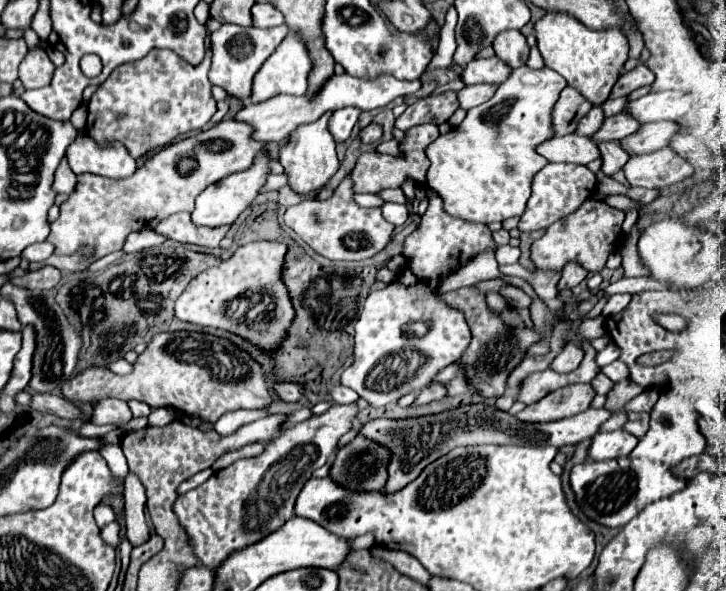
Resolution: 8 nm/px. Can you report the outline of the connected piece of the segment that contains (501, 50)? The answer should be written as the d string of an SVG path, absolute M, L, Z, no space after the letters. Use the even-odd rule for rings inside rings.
M502 32L494 44L492 44L496 56L506 62L512 70L520 68L526 64L530 48L526 44L526 38L520 32Z

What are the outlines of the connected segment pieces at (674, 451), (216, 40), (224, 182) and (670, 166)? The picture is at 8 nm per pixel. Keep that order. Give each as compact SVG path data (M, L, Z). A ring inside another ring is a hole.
M672 392L662 394L658 404L654 406L654 410L650 414L650 428L638 440L638 446L630 452L630 458L648 458L652 462L660 462L660 464L666 464L666 466L676 466L684 458L704 454L706 438L700 434L698 424L694 420L698 420L698 412L696 412L692 400L678 398Z
M222 24L216 32L212 32L210 40L214 46L214 56L212 56L212 70L210 70L210 82L216 86L222 86L230 96L236 96L240 100L250 98L250 86L254 74L260 70L260 66L268 60L268 56L278 48L278 44L286 38L288 30L286 26L276 26L276 28L244 28L236 24Z
M264 148L256 158L254 164L244 170L244 172L236 172L232 176L226 176L214 184L210 184L198 198L196 198L196 208L192 212L192 220L194 224L200 226L222 226L222 224L232 224L252 202L254 198L260 194L262 186L266 184L266 178L270 176L270 150Z
M662 148L658 152L650 152L644 156L632 156L624 166L624 174L630 186L666 188L670 184L682 182L684 178L692 176L694 168L686 160L676 156L674 150ZM678 162L684 164L678 166ZM678 168L680 168L680 176L678 176Z

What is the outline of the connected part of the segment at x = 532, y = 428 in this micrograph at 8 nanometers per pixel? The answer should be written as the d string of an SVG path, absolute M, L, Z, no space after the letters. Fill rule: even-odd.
M462 404L458 408L420 416L420 418L406 418L406 420L388 420L388 418L376 418L368 420L360 428L360 436L374 440L376 444L384 446L390 452L390 464L388 464L388 482L386 490L394 492L398 488L404 488L412 480L418 478L418 474L438 460L440 456L448 454L450 450L458 446L474 446L474 444L514 444L514 446L554 446L562 448L568 444L578 444L586 438L592 438L600 424L604 424L612 414L606 408L588 408L584 414L576 414L570 418L554 420L554 422L522 422L516 416L498 410L494 404Z

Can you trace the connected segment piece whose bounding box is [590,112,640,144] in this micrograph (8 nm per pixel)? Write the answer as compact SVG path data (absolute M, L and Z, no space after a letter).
M620 112L616 116L610 116L610 118L604 118L602 126L598 132L594 132L590 138L600 144L600 142L616 142L616 140L622 140L626 136L630 136L632 132L636 132L640 128L640 124L626 116L626 112Z

